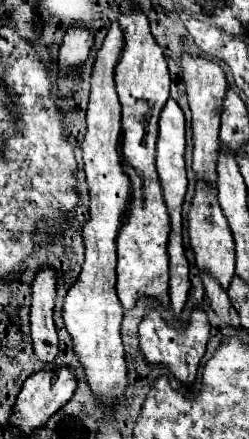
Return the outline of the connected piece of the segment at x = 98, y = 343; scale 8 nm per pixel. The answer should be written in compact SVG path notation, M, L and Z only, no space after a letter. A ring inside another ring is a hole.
M114 22L104 38L102 48L96 54L96 62L92 68L92 90L88 104L88 132L82 140L84 152L84 172L90 194L90 212L88 220L82 226L82 240L86 246L86 258L80 270L76 284L64 296L62 318L66 330L74 340L74 350L80 356L82 366L86 368L88 384L92 392L112 404L114 400L124 396L126 388L126 362L124 362L124 346L120 338L120 322L122 322L122 304L116 296L116 228L120 228L120 216L124 216L124 208L128 206L130 196L130 180L122 176L118 140L122 134L120 128L120 100L114 86L114 68L118 64L124 36Z

